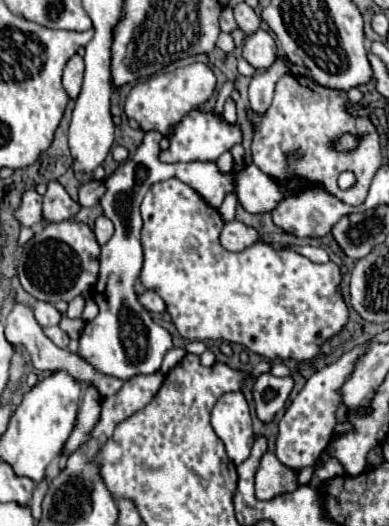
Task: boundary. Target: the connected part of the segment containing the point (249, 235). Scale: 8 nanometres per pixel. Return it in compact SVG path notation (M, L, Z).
M232 220L232 222L224 224L224 230L220 234L220 242L230 252L242 252L242 250L250 248L252 244L264 242L264 240L260 238L260 234L252 226L246 226L238 220Z

